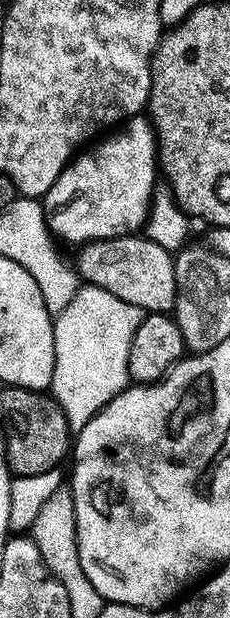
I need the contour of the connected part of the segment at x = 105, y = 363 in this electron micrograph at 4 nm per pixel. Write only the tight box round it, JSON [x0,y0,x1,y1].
[51,286,143,432]

